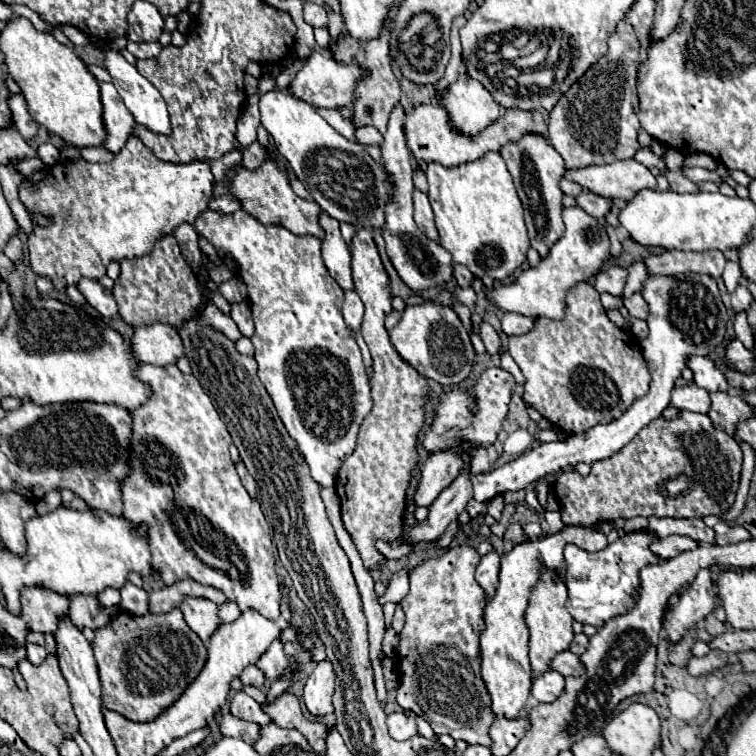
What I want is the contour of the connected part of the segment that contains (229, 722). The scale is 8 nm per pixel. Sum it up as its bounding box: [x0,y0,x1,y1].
[218,713,258,743]

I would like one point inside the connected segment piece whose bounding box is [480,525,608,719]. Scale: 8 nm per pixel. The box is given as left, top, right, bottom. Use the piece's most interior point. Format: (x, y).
(506, 671)

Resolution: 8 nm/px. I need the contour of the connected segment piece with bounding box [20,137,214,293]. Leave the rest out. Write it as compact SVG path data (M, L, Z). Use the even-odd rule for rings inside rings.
M130 137L124 149L110 163L88 163L84 159L66 161L54 165L44 175L44 183L20 185L20 201L32 215L44 215L50 219L48 225L40 227L34 223L28 235L28 259L36 277L48 277L58 293L66 293L68 285L78 285L82 277L100 279L112 261L134 259L148 255L156 241L170 235L180 223L192 223L200 211L208 205L214 189L214 177L210 167L202 161L186 165L160 161L138 137Z

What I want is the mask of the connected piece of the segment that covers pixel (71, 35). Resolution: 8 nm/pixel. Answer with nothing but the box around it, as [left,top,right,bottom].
[60,25,90,47]

